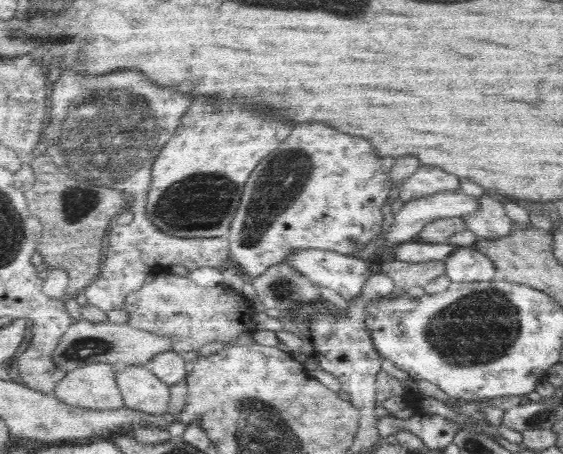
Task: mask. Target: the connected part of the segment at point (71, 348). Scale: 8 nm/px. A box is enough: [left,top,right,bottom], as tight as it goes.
[51,319,174,372]

